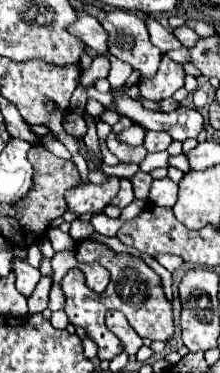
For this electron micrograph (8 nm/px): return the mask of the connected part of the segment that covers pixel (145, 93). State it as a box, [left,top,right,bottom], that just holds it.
[140,57,184,101]

